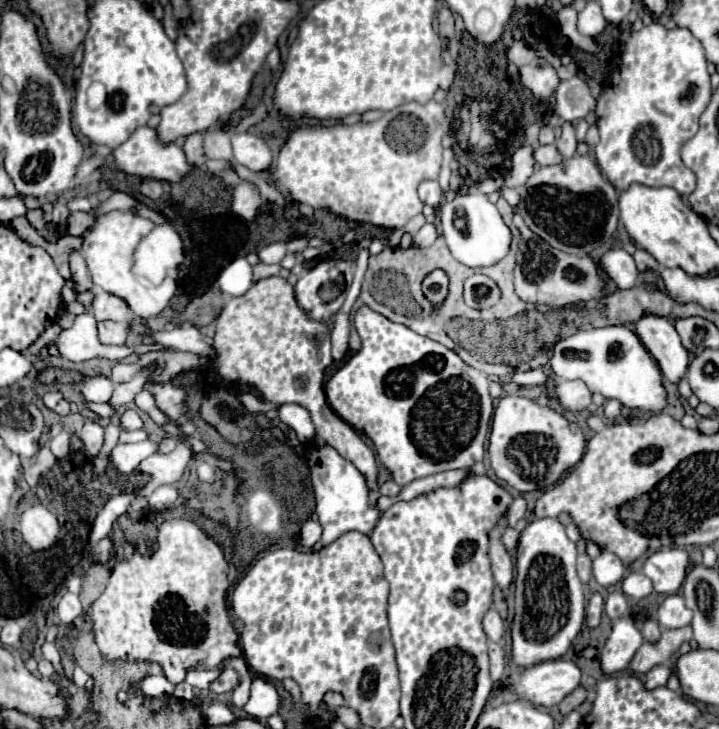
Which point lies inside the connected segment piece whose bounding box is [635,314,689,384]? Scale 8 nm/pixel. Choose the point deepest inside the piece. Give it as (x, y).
(658, 334)

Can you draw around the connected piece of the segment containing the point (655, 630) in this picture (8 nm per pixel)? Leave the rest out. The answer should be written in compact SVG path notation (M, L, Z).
M645 618L643 620L643 638L645 638L645 642L657 642L659 640L659 636L661 636L661 630L659 630L659 626L657 626L657 622L653 620L653 618Z

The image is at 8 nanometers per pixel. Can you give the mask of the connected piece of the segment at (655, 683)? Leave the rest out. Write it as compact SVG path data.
M655 666L651 668L647 674L645 674L645 688L647 690L653 690L653 688L659 688L667 682L667 678L671 676L671 668L669 666Z

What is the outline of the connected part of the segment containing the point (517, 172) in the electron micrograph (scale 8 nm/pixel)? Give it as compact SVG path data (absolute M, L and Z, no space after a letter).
M521 146L515 154L513 154L513 166L511 166L511 174L503 180L503 188L517 188L523 186L523 182L527 182L527 178L533 172L533 148L531 146Z

